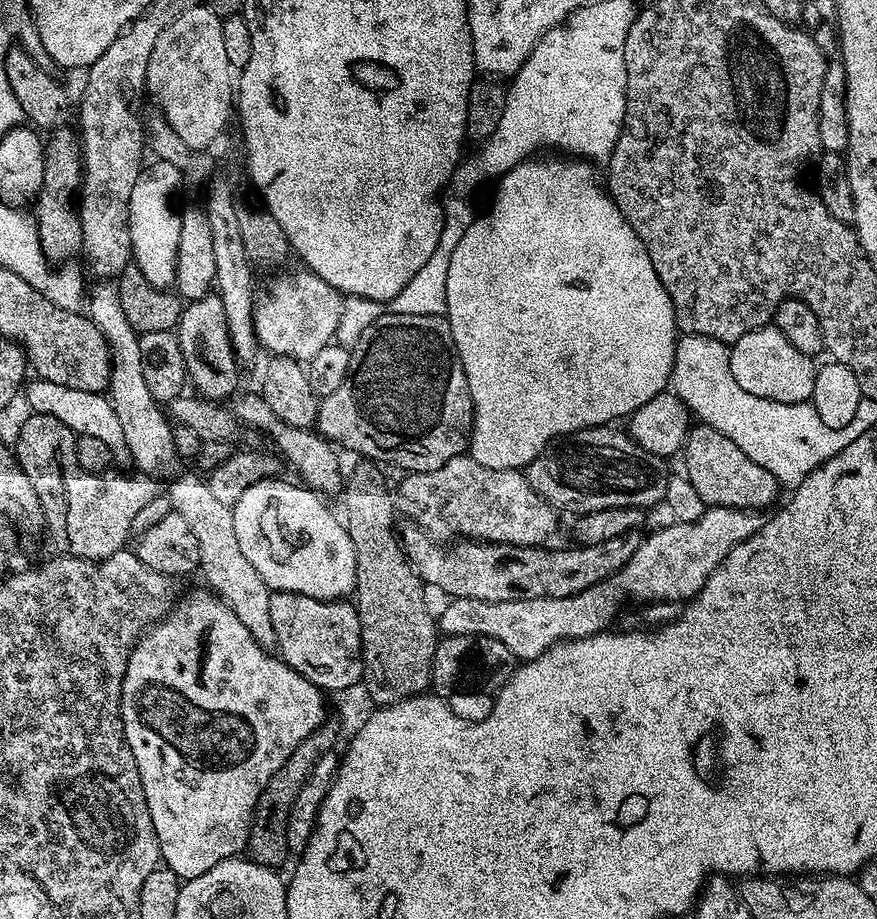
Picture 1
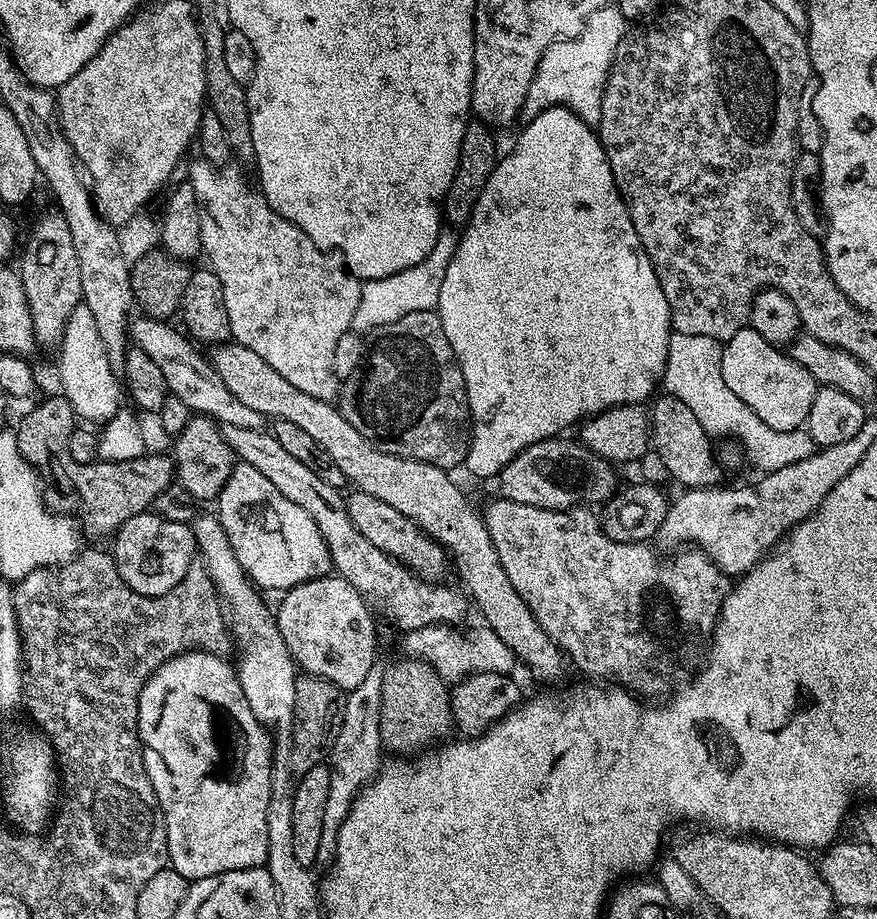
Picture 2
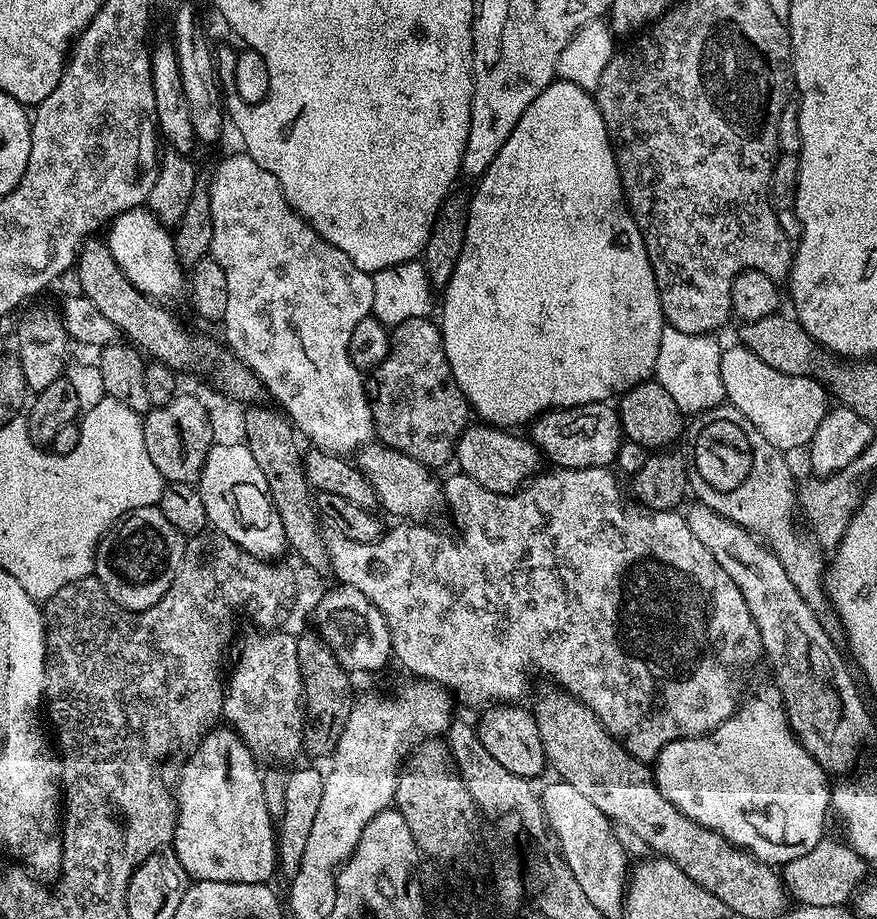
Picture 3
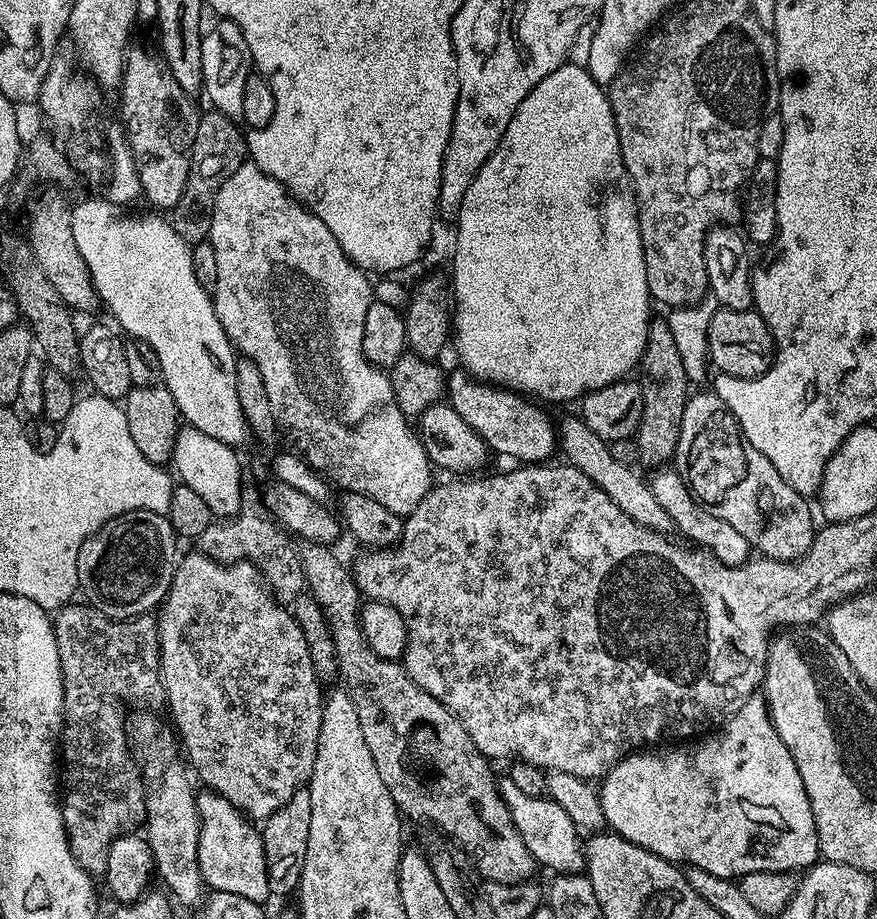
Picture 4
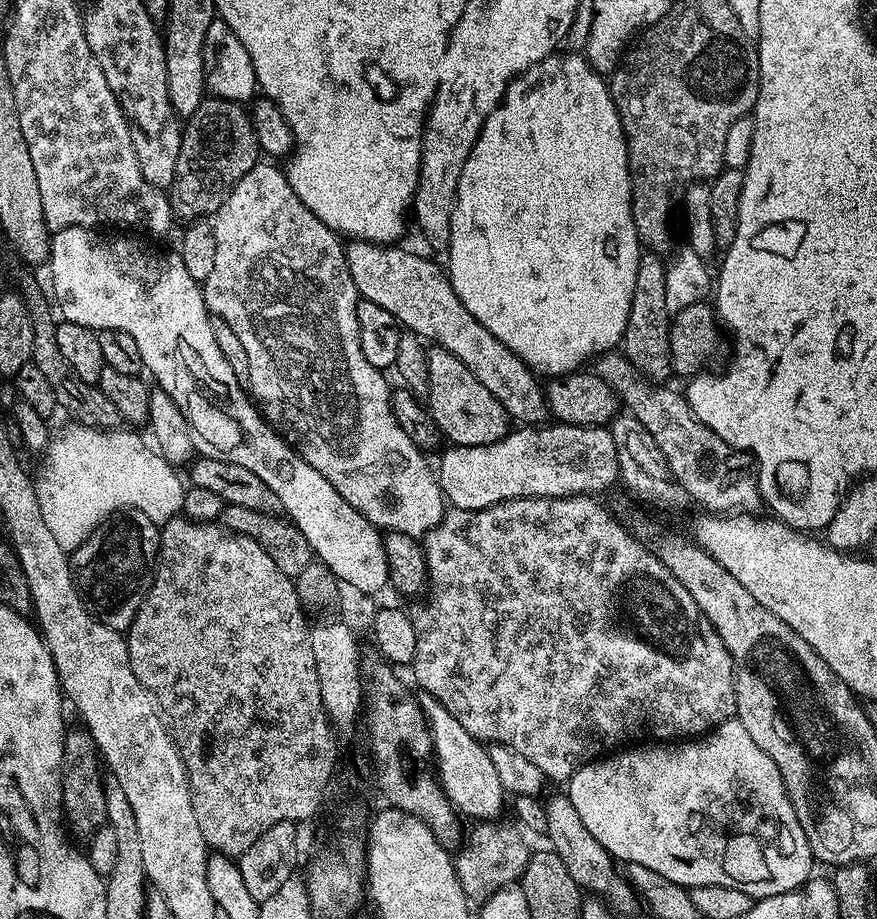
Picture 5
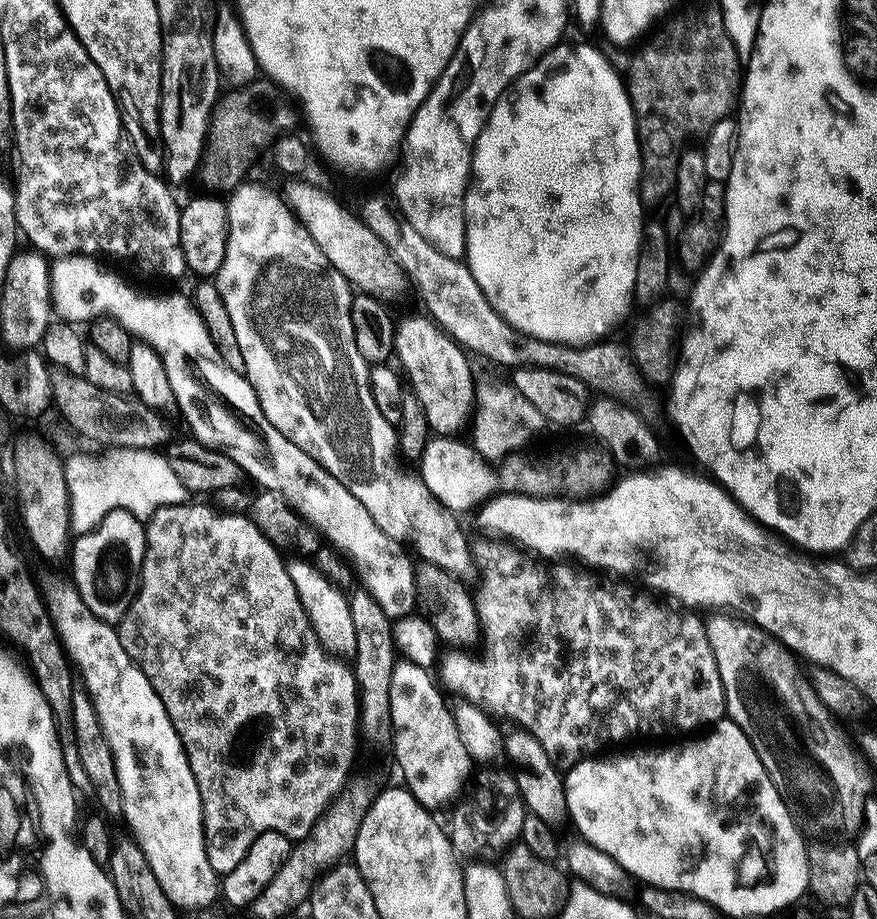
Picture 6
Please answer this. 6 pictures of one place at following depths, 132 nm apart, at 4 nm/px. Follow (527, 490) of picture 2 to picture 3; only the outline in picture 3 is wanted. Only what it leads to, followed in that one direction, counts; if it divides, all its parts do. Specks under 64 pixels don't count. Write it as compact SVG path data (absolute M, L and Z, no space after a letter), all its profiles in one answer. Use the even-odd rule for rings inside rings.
M483 422L473 423L465 428L464 433L458 438L454 464L460 467L457 469L463 475L478 482L478 486L491 492L511 496L513 492L524 487L542 468L540 449L532 443L531 439L524 437L523 440L516 435L520 434L512 430L494 428Z

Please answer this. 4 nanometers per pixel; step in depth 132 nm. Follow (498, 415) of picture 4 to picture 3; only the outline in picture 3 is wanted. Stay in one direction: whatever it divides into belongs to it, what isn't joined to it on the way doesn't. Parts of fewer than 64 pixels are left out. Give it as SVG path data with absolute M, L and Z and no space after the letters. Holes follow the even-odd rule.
M608 402L586 404L583 408L554 408L531 421L531 428L532 443L540 449L543 459L556 468L608 468L617 463L624 440L620 413Z

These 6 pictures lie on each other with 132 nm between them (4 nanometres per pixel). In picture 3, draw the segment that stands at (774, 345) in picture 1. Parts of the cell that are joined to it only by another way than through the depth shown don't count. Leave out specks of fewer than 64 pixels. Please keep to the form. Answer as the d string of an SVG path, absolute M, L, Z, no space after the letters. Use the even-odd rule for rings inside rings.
M725 347L721 354L720 372L727 403L746 414L746 418L760 431L762 438L766 438L766 442L770 442L775 448L803 449L811 444L814 430L818 430L830 407L829 393L820 381L813 380L811 376L782 374L766 366L766 362L762 362L762 358L758 358L758 354L750 349L735 347Z

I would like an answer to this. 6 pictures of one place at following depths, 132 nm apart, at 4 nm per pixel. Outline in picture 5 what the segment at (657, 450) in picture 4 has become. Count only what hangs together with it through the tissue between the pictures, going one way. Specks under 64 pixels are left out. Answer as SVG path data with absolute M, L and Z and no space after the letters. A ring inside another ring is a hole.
M645 251L640 257L638 278L634 284L634 298L630 302L630 318L622 341L627 356L647 379L664 382L673 375L671 334L673 314L666 308L666 278L668 264L661 253Z

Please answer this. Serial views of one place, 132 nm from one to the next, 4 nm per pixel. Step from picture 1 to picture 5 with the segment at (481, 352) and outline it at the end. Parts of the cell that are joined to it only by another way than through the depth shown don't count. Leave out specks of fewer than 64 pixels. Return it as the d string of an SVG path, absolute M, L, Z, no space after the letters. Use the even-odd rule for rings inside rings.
M560 55L545 56L534 68L516 77L504 92L500 105L488 116L460 175L452 215L452 237L446 248L447 275L470 314L501 339L518 358L522 358L522 362L528 364L533 372L545 372L548 378L567 376L583 369L587 360L588 363L595 361L597 356L613 351L623 341L642 255L640 235L636 232L632 217L632 168L628 164L628 139L624 136L624 127L609 85L601 73L592 69L583 55Z

